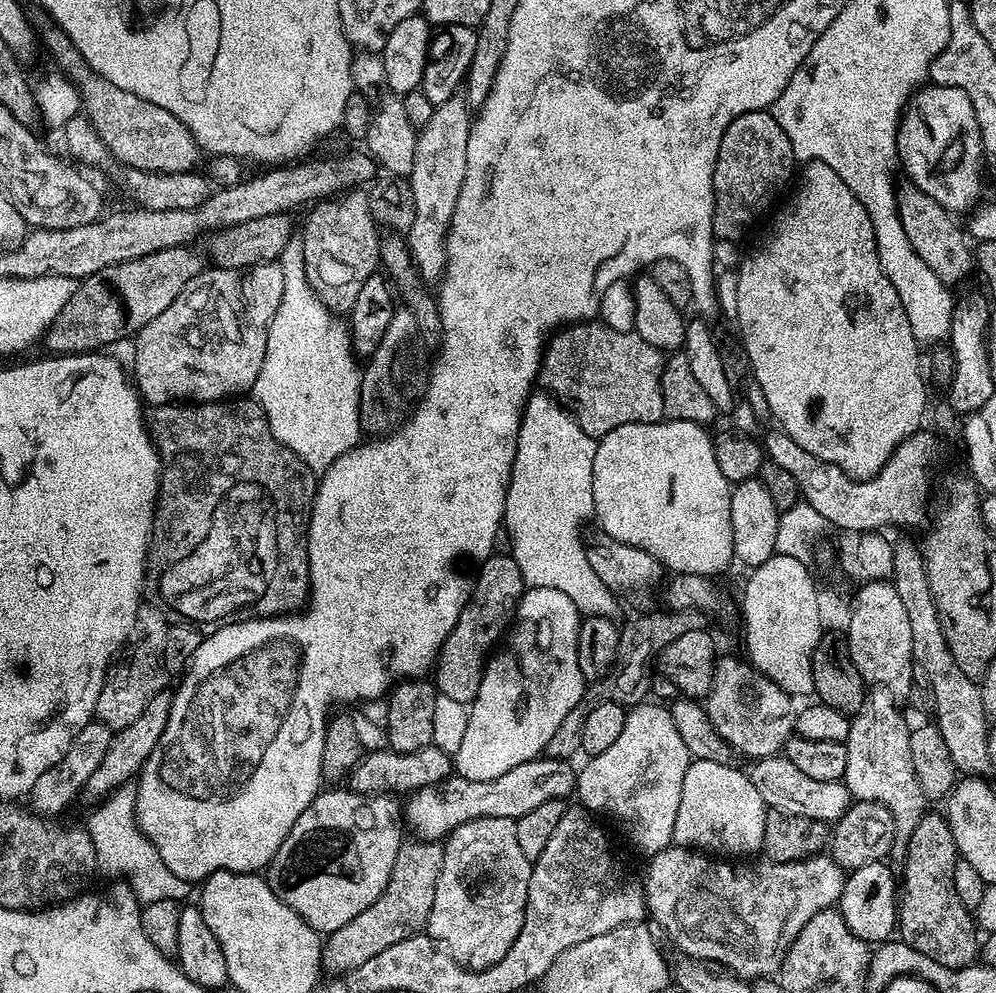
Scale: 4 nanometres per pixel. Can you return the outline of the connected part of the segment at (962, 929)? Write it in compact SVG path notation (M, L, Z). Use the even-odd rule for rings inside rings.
M932 810L925 811L924 816L918 822L918 826L914 828L911 835L906 838L906 844L908 844L908 858L904 862L904 880L902 876L902 893L900 896L900 903L898 906L898 932L901 939L905 944L908 944L912 949L918 950L920 954L924 954L928 958L932 958L934 961L939 962L942 966L947 966L950 969L962 969L967 968L969 965L975 963L980 954L980 938L976 936L978 933L975 919L971 914L971 911L965 906L956 890L954 890L954 868L958 859L958 853L955 846L955 840L951 836L951 828L948 825L947 819L938 811L932 812Z

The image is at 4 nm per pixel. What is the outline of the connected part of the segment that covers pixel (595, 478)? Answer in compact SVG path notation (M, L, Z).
M693 421L659 422L655 424L628 424L610 430L599 437L594 454L594 474L592 475L592 489L594 490L594 520L600 523L599 527L610 538L618 538L618 542L626 542L635 548L646 550L659 564L672 574L698 574L699 576L719 577L719 572L728 568L728 563L733 563L734 534L730 526L730 498L733 485L718 470L718 458L714 458L713 437L707 436L705 429Z

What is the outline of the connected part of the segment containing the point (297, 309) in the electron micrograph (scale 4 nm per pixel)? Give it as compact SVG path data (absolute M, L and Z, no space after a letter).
M292 242L282 257L284 289L282 302L268 327L266 358L262 358L262 370L254 389L254 399L262 406L270 430L278 442L286 445L298 458L306 462L313 472L323 473L342 454L361 443L360 384L362 368L356 365L357 353L352 347L350 328L339 315L324 305L324 301L312 289L304 273L304 250L299 243Z

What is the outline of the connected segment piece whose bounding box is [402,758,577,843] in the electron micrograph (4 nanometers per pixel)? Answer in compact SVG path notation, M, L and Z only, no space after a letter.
M537 758L528 763L522 763L521 766L516 766L513 770L508 770L499 778L488 779L486 782L477 782L474 779L466 779L453 774L434 786L422 787L419 791L411 793L405 808L402 808L402 820L405 827L408 826L415 835L413 837L423 843L441 841L451 835L458 826L473 821L474 818L498 817L517 820L522 814L528 814L545 802L564 800L568 798L568 795L571 797L575 791L577 777L575 767L571 766L569 761Z

